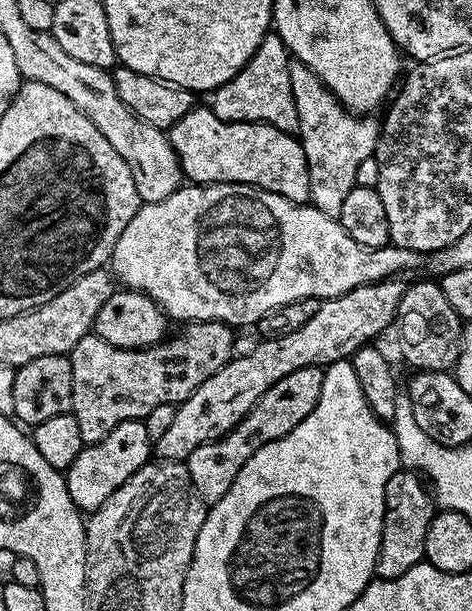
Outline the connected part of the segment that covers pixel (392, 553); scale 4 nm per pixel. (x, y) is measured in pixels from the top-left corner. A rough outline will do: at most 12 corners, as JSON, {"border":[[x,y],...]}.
{"border":[[422,476],[387,481],[375,572],[399,577],[425,558],[435,500]]}

